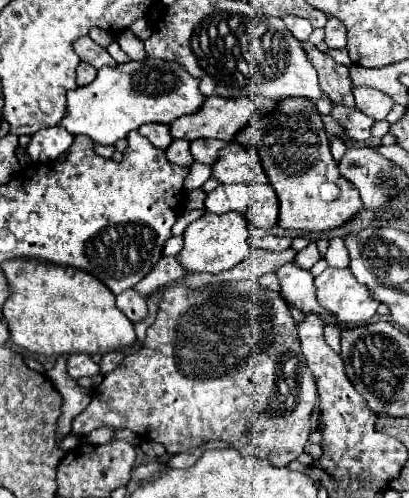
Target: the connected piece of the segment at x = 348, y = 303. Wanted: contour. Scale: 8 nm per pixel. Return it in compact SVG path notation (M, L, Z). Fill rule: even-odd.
M327 268L315 278L319 304L341 324L365 324L377 314L379 302L359 284L349 268Z

